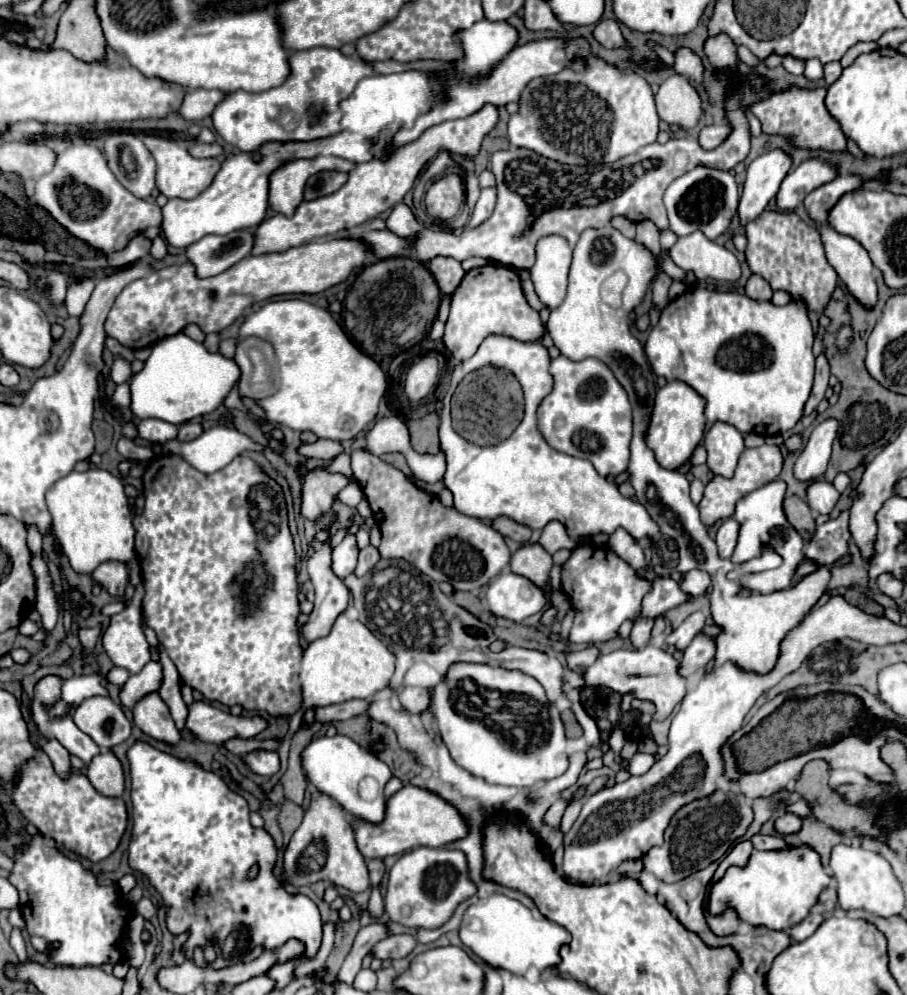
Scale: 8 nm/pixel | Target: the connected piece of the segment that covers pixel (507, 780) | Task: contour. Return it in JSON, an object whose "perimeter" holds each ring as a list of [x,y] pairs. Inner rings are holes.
{"perimeter":[[[453,664],[445,680],[435,686],[431,708],[437,718],[439,734],[447,744],[453,760],[473,776],[485,778],[489,784],[529,788],[539,780],[561,776],[569,764],[567,738],[559,710],[547,700],[543,686],[531,676],[487,664]]]}

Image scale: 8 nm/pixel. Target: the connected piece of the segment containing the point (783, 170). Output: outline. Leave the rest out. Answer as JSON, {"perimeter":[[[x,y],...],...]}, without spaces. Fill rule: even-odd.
{"perimeter":[[[777,148],[765,152],[747,166],[747,180],[743,184],[743,196],[739,202],[741,224],[755,220],[765,210],[769,200],[777,194],[791,164],[793,158],[785,150]]]}

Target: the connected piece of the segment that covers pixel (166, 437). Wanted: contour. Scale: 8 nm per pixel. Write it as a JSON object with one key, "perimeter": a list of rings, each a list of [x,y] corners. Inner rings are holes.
{"perimeter":[[[145,418],[137,424],[137,430],[139,430],[139,436],[147,442],[169,442],[169,440],[175,440],[177,438],[177,426],[175,424],[169,424],[165,420],[159,420],[159,418]]]}

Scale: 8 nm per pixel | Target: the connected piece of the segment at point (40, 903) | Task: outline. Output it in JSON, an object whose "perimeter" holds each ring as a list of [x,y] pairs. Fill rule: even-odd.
{"perimeter":[[[35,834],[13,858],[9,882],[19,890],[19,910],[27,922],[31,944],[55,966],[103,966],[125,962],[121,948],[131,922],[131,904],[121,900],[117,886],[101,886],[79,860],[65,856],[49,836]],[[53,942],[59,942],[55,948]]]}

